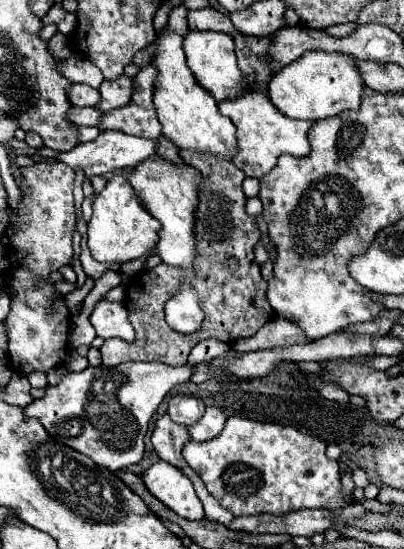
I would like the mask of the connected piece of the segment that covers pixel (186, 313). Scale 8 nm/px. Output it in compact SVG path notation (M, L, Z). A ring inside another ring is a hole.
M189 283L181 285L181 291L165 305L167 323L179 333L195 333L203 323L203 311L197 301L197 293Z

